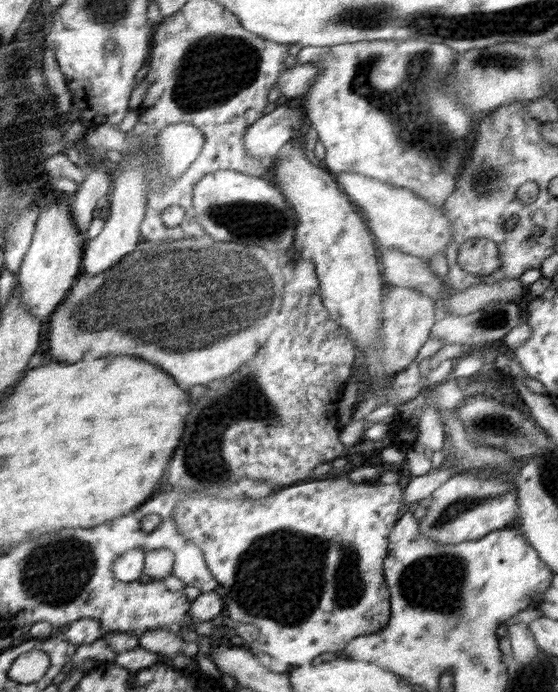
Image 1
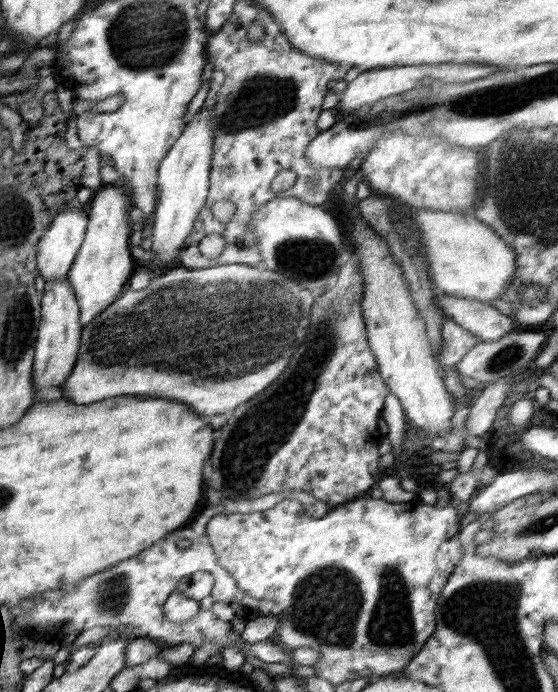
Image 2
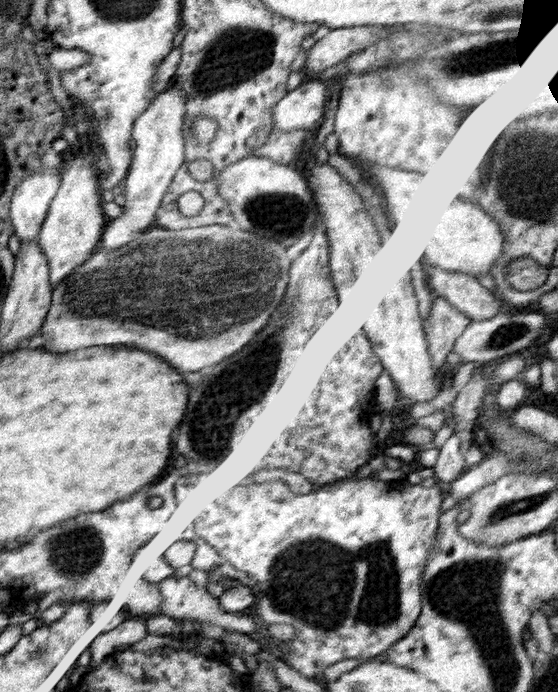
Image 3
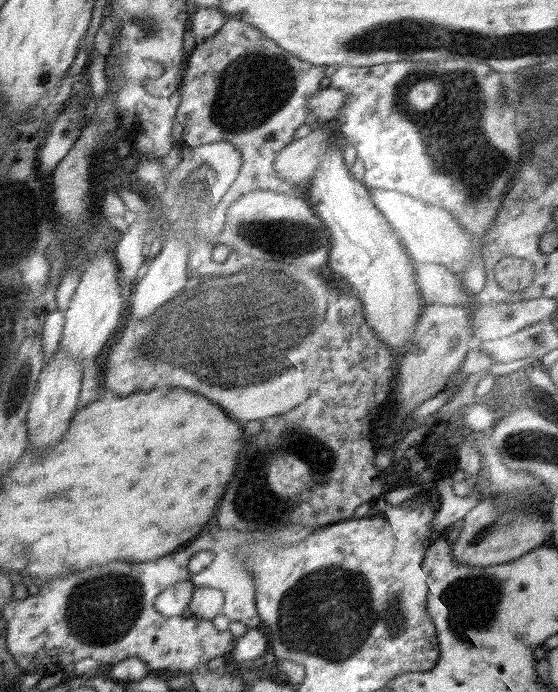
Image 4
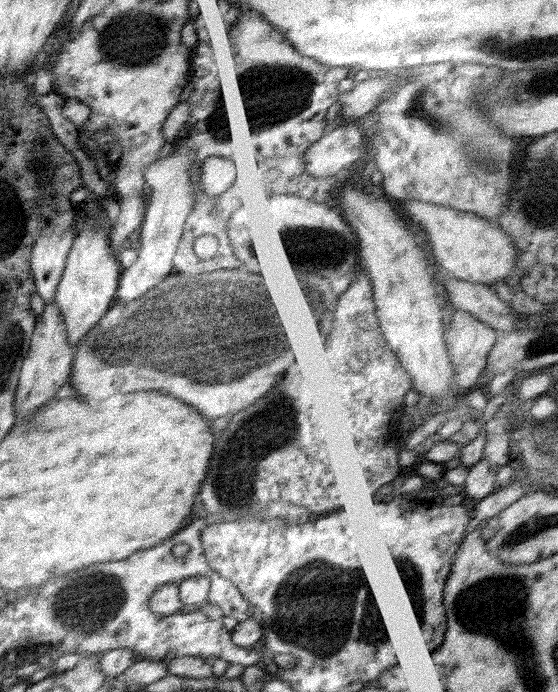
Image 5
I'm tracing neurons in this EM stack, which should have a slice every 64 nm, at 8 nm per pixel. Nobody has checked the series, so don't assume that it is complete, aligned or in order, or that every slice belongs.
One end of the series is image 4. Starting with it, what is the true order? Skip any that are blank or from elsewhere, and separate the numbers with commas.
4, 1, 5, 3, 2

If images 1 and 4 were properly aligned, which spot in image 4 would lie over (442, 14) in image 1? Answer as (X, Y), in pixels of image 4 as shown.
(480, 34)

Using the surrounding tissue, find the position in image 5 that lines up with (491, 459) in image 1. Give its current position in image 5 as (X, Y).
(555, 481)

